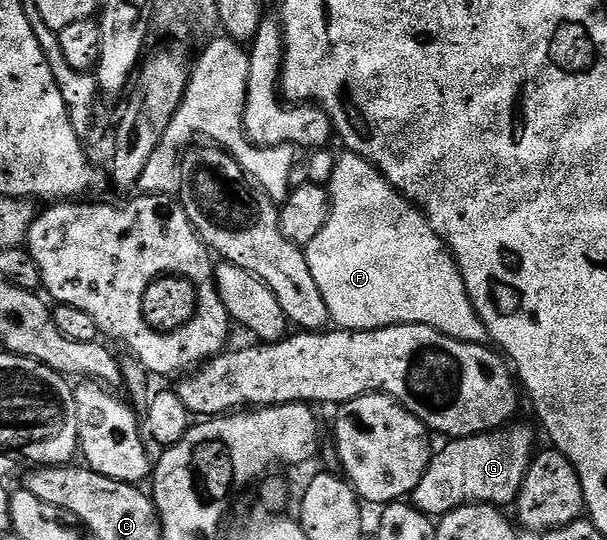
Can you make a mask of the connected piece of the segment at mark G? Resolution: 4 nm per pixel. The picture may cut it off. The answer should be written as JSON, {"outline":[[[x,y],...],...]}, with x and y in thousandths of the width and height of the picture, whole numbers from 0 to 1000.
{"outline":[[[842,783],[819,800],[758,807],[730,820],[735,824],[710,843],[679,913],[679,931],[710,959],[736,956],[763,933],[845,935],[873,869],[873,856],[883,843],[878,796],[853,783]]]}

